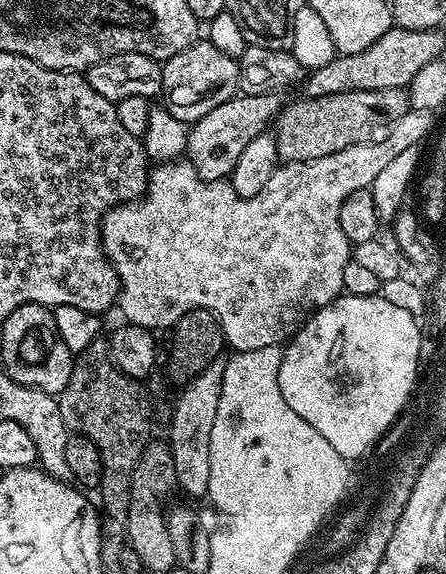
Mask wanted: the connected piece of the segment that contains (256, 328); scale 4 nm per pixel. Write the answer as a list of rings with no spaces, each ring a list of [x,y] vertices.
[[[402,126],[402,130],[398,130],[398,134],[394,134],[394,138],[388,140],[379,137],[377,140],[349,146],[340,152],[332,152],[328,156],[320,156],[316,160],[287,162],[279,165],[272,180],[268,180],[268,184],[264,184],[264,188],[260,188],[260,192],[256,192],[256,196],[251,198],[241,198],[236,188],[230,186],[229,181],[204,180],[189,160],[171,160],[155,165],[150,170],[150,181],[146,184],[146,193],[136,202],[123,202],[120,206],[112,207],[102,218],[100,227],[103,251],[118,274],[120,289],[116,306],[117,309],[122,309],[122,314],[126,317],[123,319],[129,325],[143,326],[145,330],[161,332],[165,326],[173,327],[180,320],[180,316],[188,312],[210,310],[218,317],[218,326],[222,330],[225,345],[231,351],[243,354],[269,346],[281,347],[289,343],[290,339],[298,333],[299,328],[310,319],[310,315],[324,308],[343,293],[344,264],[352,261],[352,243],[348,240],[348,236],[344,236],[344,228],[340,228],[340,204],[344,204],[344,200],[348,200],[352,192],[367,189],[376,180],[377,174],[398,155],[399,151],[402,151],[402,147],[406,147],[406,142],[410,142],[410,138],[402,138],[402,134],[406,134],[406,126]]]

